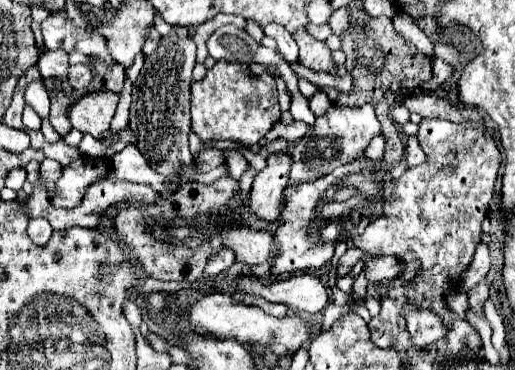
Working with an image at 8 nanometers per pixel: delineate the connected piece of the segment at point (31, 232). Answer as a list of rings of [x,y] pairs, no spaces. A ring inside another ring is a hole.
[[[32,218],[28,222],[28,236],[38,246],[44,246],[50,240],[50,236],[52,236],[52,228],[48,226],[48,222],[44,222],[44,218]]]

